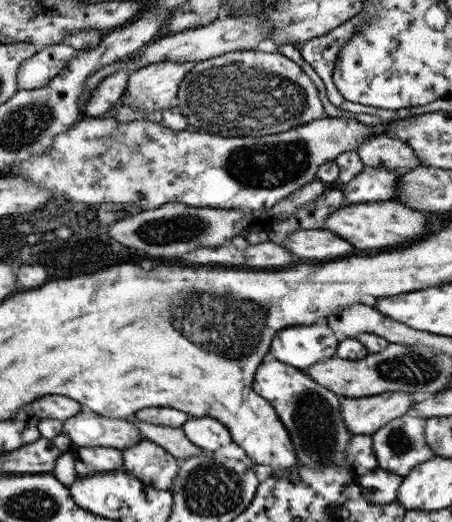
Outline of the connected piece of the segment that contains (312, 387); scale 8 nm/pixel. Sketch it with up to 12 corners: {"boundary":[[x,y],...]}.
{"boundary":[[278,360],[252,386],[302,467],[348,469],[340,396]]}

